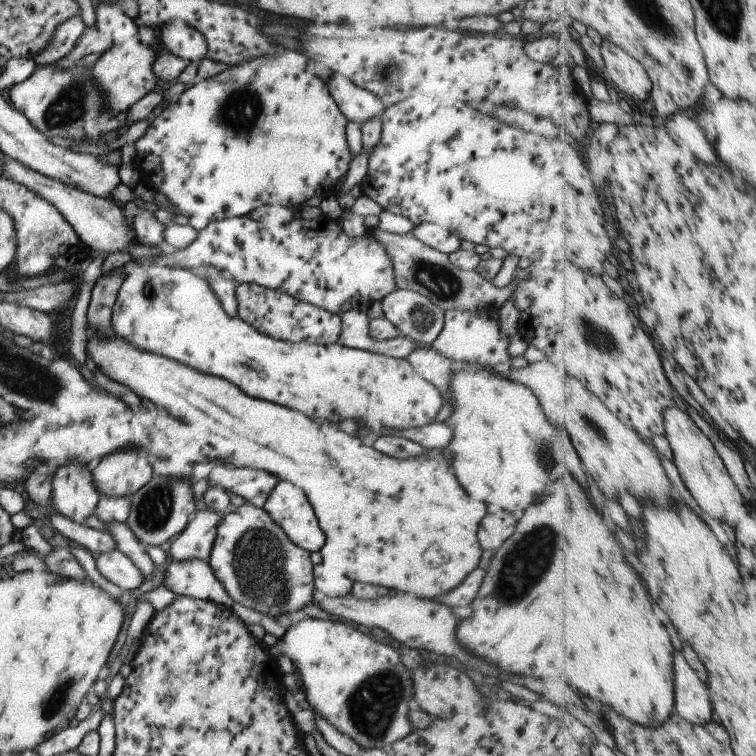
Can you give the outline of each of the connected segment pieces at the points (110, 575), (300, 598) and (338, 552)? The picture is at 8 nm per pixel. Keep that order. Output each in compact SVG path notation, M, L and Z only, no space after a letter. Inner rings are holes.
M118 549L102 552L95 561L98 572L120 589L134 590L144 583L136 564Z
M250 503L233 507L220 520L208 562L234 602L272 618L313 604L313 565L308 551L296 546L263 507Z
M112 332L112 336L106 340L92 340L88 344L88 354L110 378L126 384L142 398L152 400L156 406L164 406L168 410L172 408L174 416L186 420L188 412L202 416L206 414L206 422L202 420L200 428L206 428L204 432L212 432L210 442L220 448L219 462L222 466L262 469L280 480L288 480L298 488L304 488L308 502L316 510L320 528L326 534L326 542L320 550L324 564L344 570L344 576L350 580L410 592L420 598L434 598L456 588L472 572L472 568L478 566L482 550L476 532L480 520L486 516L486 506L468 498L440 450L432 450L430 454L422 456L422 460L396 460L384 456L373 446L378 435L361 439L353 433L359 426L356 420L347 421L344 417L344 420L338 418L337 423L324 420L320 424L318 418L294 412L294 408L288 410L288 406L276 402L244 396L226 380L204 376L162 356L138 352L136 348L130 348L130 344L126 344L116 332ZM344 421L347 422L342 431L338 424ZM416 512L430 512L430 518L420 518Z

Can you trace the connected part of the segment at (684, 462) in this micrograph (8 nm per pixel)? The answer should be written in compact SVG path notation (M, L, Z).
M678 406L668 408L664 412L664 418L666 418L666 428L668 428L667 438L675 454L675 464L689 491L708 514L736 526L742 518L742 512L746 512L746 508L744 508L746 496L742 494L740 486L732 478L732 474L730 474L724 458L720 456L714 441L695 421L695 414L686 414Z

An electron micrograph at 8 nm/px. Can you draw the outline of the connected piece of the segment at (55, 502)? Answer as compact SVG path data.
M60 468L52 480L50 508L76 524L84 522L95 514L100 492L92 486L90 472L86 468Z

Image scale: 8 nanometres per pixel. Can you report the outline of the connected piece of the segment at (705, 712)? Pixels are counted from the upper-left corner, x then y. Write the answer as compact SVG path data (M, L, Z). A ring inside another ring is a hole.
M680 650L674 651L674 690L676 690L676 712L688 722L696 725L708 724L714 716L712 702L704 680L684 660Z

